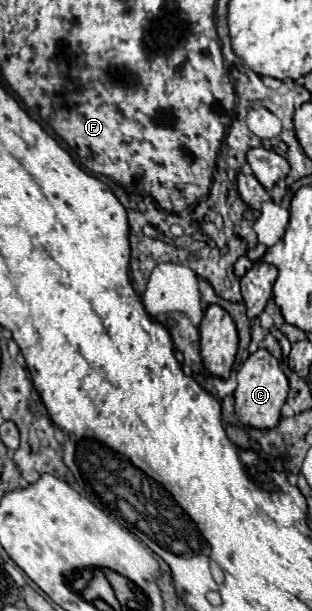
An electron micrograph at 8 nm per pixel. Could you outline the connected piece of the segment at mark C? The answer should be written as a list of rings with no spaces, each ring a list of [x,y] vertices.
[[[258,350],[242,364],[242,368],[236,374],[236,380],[238,380],[238,388],[234,392],[234,398],[236,398],[234,408],[240,424],[252,426],[258,430],[276,428],[280,422],[280,410],[288,398],[288,378],[280,370],[278,360],[270,352]]]

